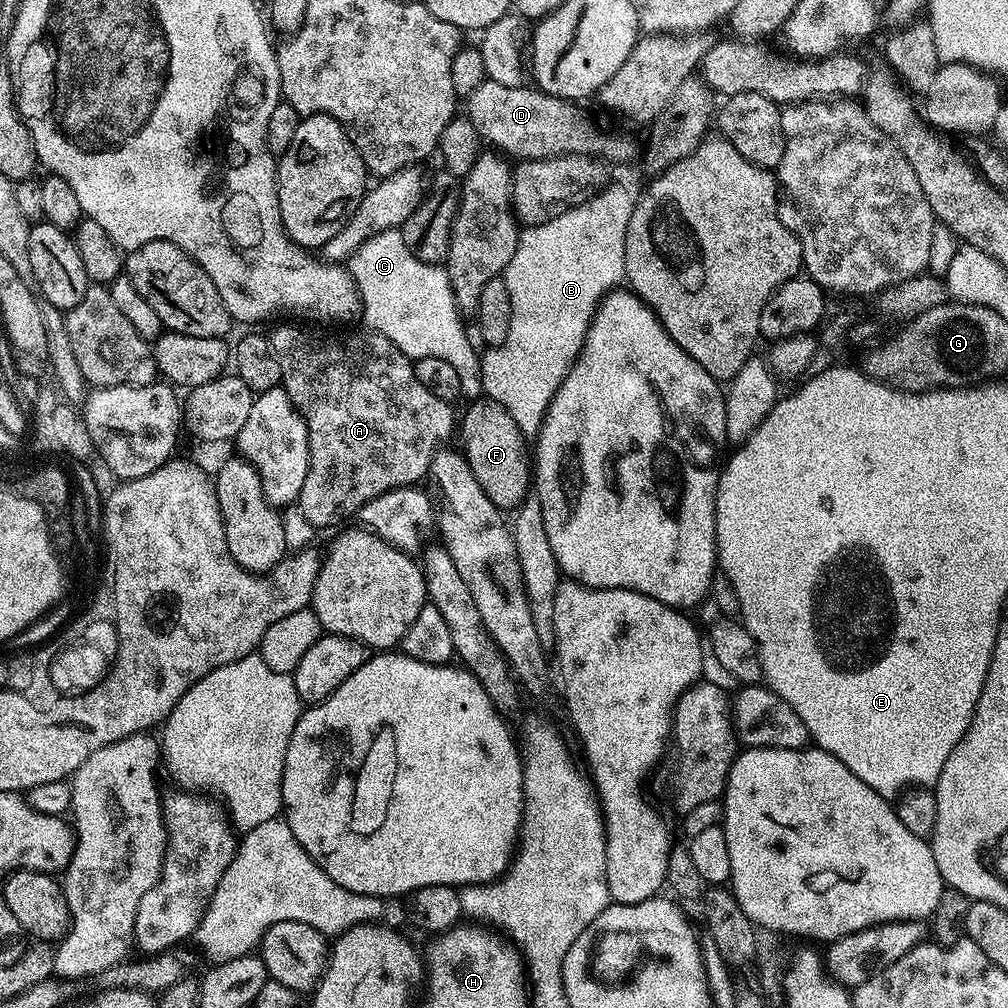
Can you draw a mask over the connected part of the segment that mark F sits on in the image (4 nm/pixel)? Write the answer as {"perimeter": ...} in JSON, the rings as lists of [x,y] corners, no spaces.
{"perimeter":[[[476,398],[469,404],[472,405],[464,412],[462,455],[470,470],[474,470],[474,478],[478,478],[486,498],[496,508],[515,510],[530,492],[530,448],[524,445],[526,437],[518,430],[514,418],[510,418],[506,406],[487,398]]]}

